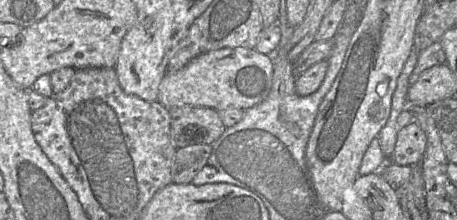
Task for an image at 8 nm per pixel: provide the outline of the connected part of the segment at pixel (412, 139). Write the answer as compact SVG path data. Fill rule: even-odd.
M412 121L399 129L395 150L390 161L400 166L414 166L421 163L427 138L421 127Z

